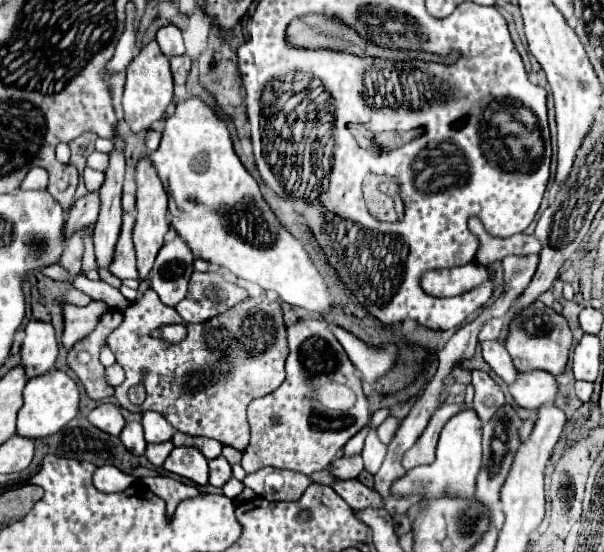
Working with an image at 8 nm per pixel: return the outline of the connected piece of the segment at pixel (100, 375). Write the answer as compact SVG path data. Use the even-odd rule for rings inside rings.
M107 310L101 316L97 328L69 350L67 362L69 362L71 370L83 382L89 398L93 398L93 400L105 400L115 394L115 388L111 384L107 384L107 380L105 380L105 366L99 360L99 352L107 344L107 336L121 322L123 322L123 312Z

